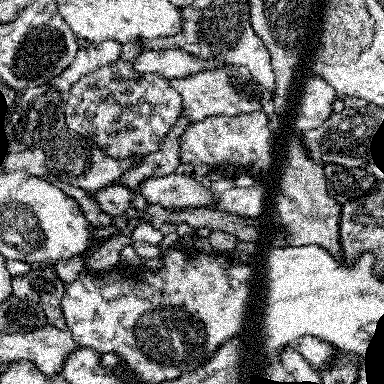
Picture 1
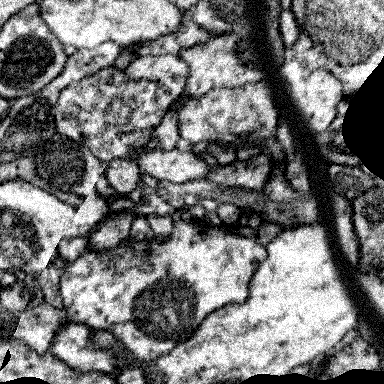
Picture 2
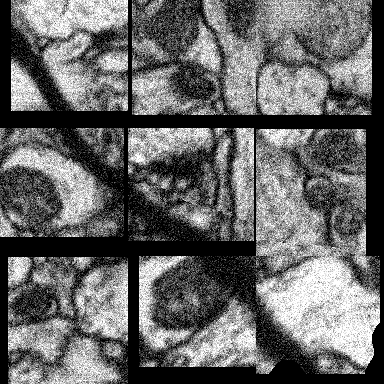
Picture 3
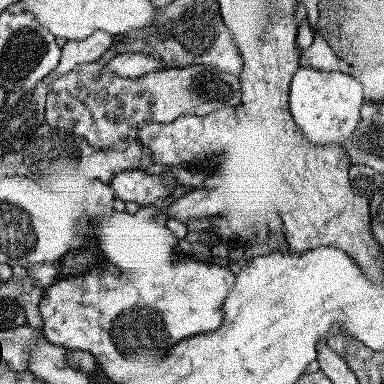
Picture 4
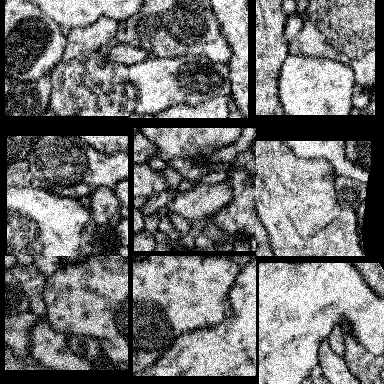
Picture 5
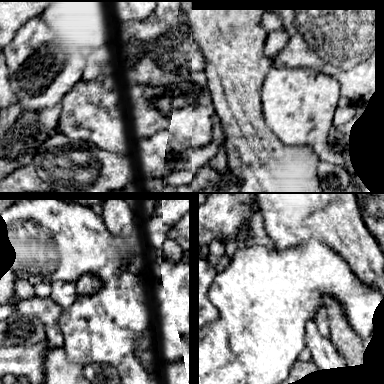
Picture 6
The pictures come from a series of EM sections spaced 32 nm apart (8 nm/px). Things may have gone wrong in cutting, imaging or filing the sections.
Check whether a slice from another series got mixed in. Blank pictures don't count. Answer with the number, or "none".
none

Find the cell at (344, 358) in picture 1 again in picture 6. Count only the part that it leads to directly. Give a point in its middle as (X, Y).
(355, 351)

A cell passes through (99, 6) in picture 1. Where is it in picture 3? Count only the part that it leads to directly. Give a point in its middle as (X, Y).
(60, 13)

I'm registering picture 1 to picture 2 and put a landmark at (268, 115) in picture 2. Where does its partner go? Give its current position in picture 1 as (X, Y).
(263, 147)

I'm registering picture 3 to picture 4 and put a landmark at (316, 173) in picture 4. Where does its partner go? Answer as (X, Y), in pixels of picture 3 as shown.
(269, 189)

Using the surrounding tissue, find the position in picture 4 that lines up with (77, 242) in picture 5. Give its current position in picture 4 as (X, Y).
(71, 235)

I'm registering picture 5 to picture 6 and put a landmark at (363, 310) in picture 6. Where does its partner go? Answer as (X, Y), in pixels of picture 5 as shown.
(375, 325)

